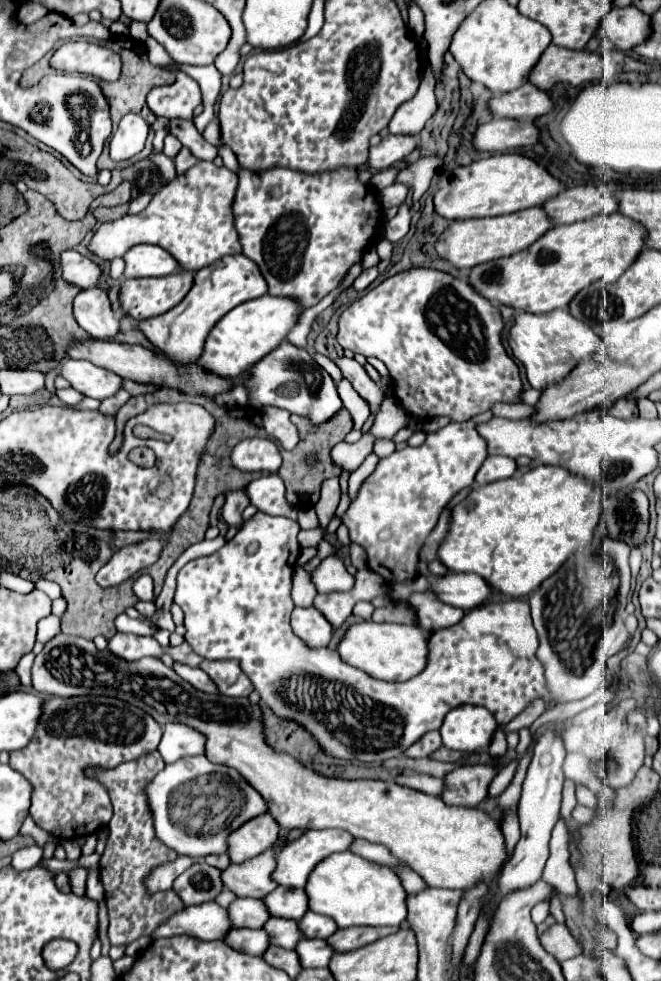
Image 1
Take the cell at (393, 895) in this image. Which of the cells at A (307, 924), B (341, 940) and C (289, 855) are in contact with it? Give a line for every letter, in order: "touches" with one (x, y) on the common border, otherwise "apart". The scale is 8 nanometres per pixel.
A: touches (325, 916)
B: touches (368, 925)
C: touches (319, 863)

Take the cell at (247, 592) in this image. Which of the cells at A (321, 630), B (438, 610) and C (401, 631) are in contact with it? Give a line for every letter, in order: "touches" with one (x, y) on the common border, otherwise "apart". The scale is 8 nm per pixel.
A: touches (299, 637)
B: touches (451, 625)
C: touches (386, 680)

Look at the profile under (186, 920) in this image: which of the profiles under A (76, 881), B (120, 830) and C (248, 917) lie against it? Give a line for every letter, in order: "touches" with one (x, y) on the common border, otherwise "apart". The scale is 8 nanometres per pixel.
A: apart
B: touches (166, 920)
C: touches (229, 918)

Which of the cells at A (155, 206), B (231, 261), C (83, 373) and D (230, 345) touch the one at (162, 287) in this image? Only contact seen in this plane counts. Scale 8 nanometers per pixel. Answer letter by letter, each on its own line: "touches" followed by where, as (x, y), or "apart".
A: touches (188, 270)
B: touches (177, 303)
C: apart
D: apart

